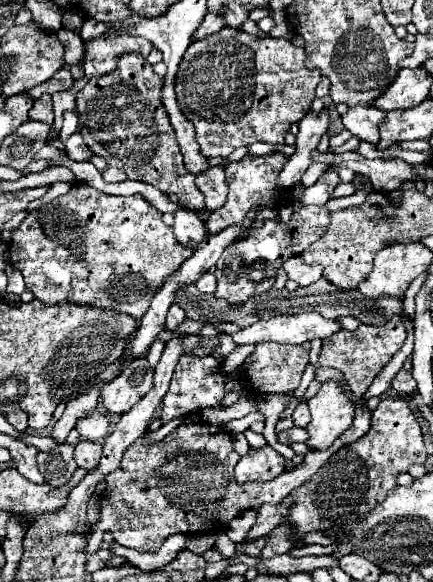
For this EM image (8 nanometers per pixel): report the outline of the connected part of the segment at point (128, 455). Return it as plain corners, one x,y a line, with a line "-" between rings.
358,401
358,405
356,405
356,417
354,417
352,427
348,431
344,431
328,449
322,449
322,451
310,449
298,467
284,471
272,483
240,485
234,481
234,467
236,467
240,455
234,451
232,437
230,437
230,433
224,431
224,427
214,427
210,423
200,421
196,425
180,425
170,435
166,435
162,441
156,441
156,443
142,443
142,439
134,441
124,451
120,467
106,477
106,491
100,501
100,507
102,507
100,521
91,527
92,537
86,547
87,556
96,553
97,542
103,540
104,531
110,531
114,535
114,541
124,547
132,547
136,551
158,551
160,545
166,541
166,537
170,537
174,533
196,535
196,533
206,533
206,531
222,531
228,527
228,523
236,515
240,515
246,509
256,509
264,503
278,505
290,491
304,485
332,457
332,453
336,453
340,447
344,447
348,443
354,443
370,429
370,411
362,409
362,403
364,401

